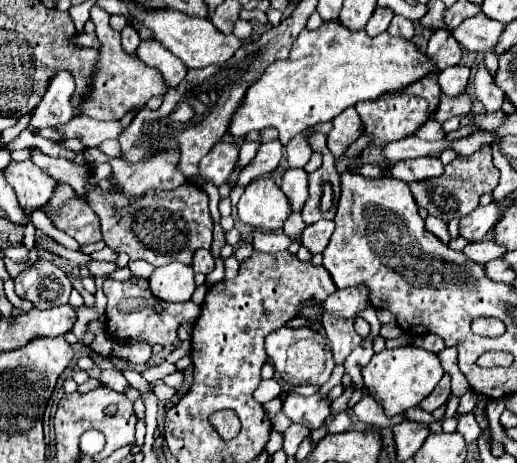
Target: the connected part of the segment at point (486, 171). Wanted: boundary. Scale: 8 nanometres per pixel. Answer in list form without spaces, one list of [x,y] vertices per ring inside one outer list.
[[[483,146],[473,156],[455,158],[449,166],[445,166],[443,176],[423,180],[423,182],[413,182],[409,188],[413,192],[417,206],[423,206],[431,216],[451,220],[451,218],[463,218],[471,214],[479,206],[479,198],[485,192],[493,192],[497,184],[499,184],[499,170],[493,164],[491,148]]]

